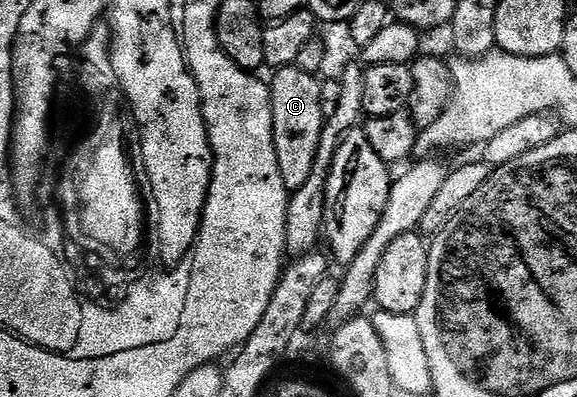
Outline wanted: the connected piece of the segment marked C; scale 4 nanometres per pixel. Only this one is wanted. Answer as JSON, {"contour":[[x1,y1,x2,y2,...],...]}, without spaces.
{"contour":[[280,66,269,81,271,91,271,115,273,116,273,140,277,152,277,164,281,168,281,180,285,180,288,191,294,192,305,184,313,170,315,156,325,121,323,91,316,75,303,72,301,68]]}

